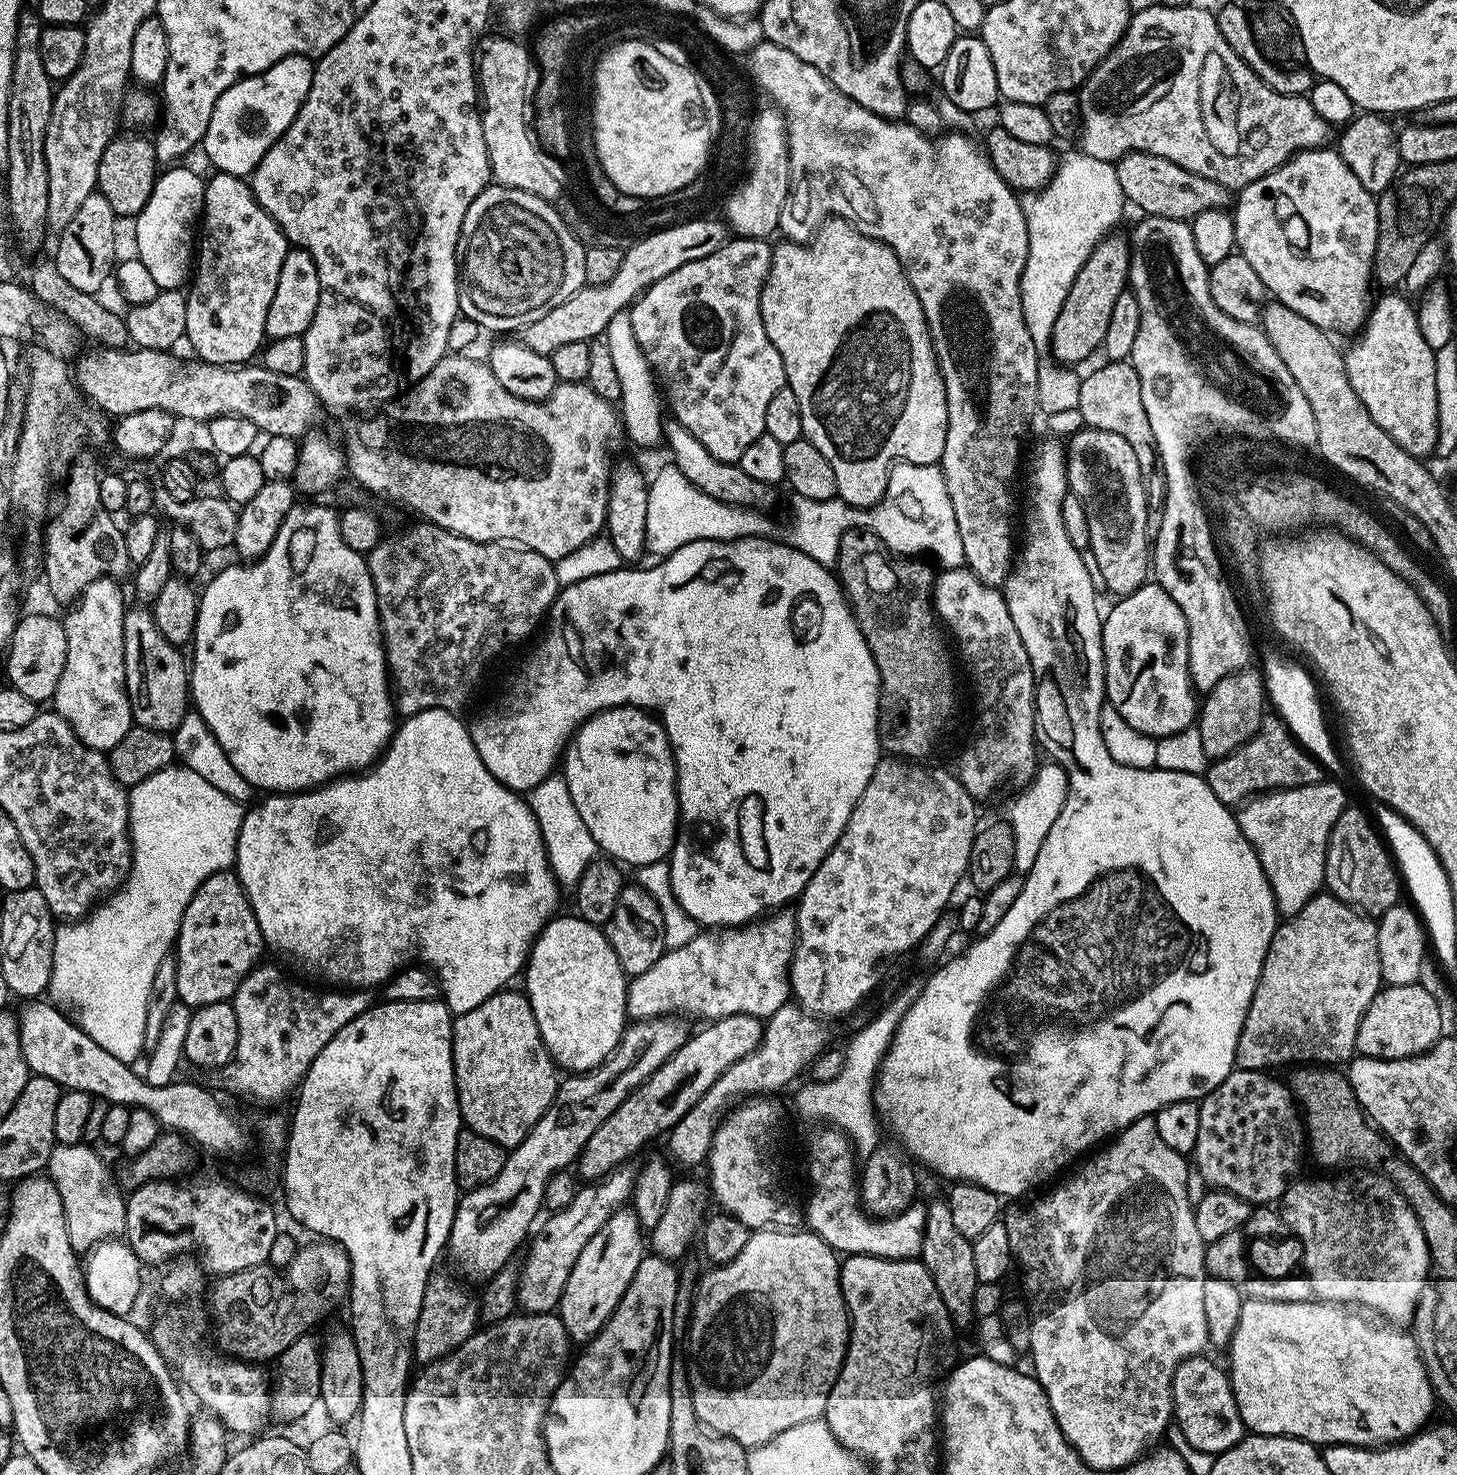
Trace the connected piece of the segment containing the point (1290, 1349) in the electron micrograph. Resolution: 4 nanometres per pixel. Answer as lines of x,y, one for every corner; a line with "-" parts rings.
1294,1298
1290,1302
1245,1299
1242,1314
1238,1314
1238,1326
1234,1330
1234,1338
1228,1343
1226,1355
1228,1355
1226,1368
1230,1373
1232,1393
1236,1399
1240,1417
1245,1429
1258,1436
1293,1436
1317,1446
1349,1444
1355,1448
1383,1448
1395,1446
1407,1440
1409,1436
1415,1436
1429,1423
1427,1420
1432,1416
1434,1393
1424,1364
1420,1361
1420,1349
1417,1348
1415,1339
1397,1325
1390,1324
1383,1318
1377,1318
1359,1307
1349,1306
1344,1302
1315,1298
1309,1298
1309,1300

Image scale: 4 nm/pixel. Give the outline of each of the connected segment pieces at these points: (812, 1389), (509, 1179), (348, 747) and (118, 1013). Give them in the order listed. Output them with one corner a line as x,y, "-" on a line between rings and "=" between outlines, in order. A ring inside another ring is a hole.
756,1230
749,1235
746,1246
742,1246
738,1258
729,1264
712,1266
708,1273
697,1283
692,1298
692,1315
688,1317
686,1335
688,1335
688,1381
694,1398
694,1414
713,1428
718,1434
726,1438
734,1438
746,1450
751,1450
770,1442
782,1434
782,1430
790,1430
790,1426
798,1426
798,1422
819,1420
826,1410
826,1398
838,1378
840,1368
844,1364
844,1355
848,1349
848,1307
844,1295
840,1292
840,1265
841,1257
829,1244
822,1242
814,1233
801,1230
=
675,1016
637,1020
624,1029
620,1045
597,1068
569,1075
559,1081
551,1106
538,1118
521,1144
508,1152
502,1170
490,1182
465,1191
459,1197
448,1235
449,1256
472,1280
487,1282
498,1270
509,1267
518,1244
533,1231
536,1215
542,1212
544,1187
553,1173
575,1165
594,1130
622,1106
630,1093
670,1054
679,1050
690,1035
689,1021
-
572,1164
572,1165
568,1165
-
529,1231
529,1232
528,1232
=
298,502
286,514
274,538
274,542
264,556
251,562
235,562
224,568
199,593
200,605
194,634
190,645
190,704
206,722
206,726
218,738
218,746
226,750
226,758
234,762
234,770
252,784
253,789
264,794
287,794
306,792
318,788
329,780
343,778
349,774
359,774
372,767
392,739
394,723
394,692
390,687
388,663
384,657
384,640
380,636
380,619
374,594
374,582
370,578
367,559
361,553
350,550
342,542
340,518
337,509
327,508
320,502
=
183,766
163,768
158,770
158,774
150,774
150,778
131,785
128,794
128,839
132,842
132,868
129,870
127,878
111,896
101,900
85,919
64,922
57,927
56,937
54,938
52,977
48,983
48,992
51,999
61,1009
67,1010
74,1023
87,1036
94,1038
94,1042
98,1042
98,1046
102,1046
102,1050
114,1054
114,1058
118,1058
124,1064
135,1065
136,1059
140,1055
141,1057
145,1055
146,1006
150,1002
150,982
154,982
154,974
158,970
162,958
173,951
176,935
180,932
180,923
184,917
184,911
186,906
190,906
190,898
194,898
198,886
202,886
202,882
206,882
206,878
210,878
219,872
229,871
235,865
238,834
244,821
245,811
245,805
241,801
222,794
222,790
214,790
214,786
210,786
210,782
206,782
201,776
194,774
194,770

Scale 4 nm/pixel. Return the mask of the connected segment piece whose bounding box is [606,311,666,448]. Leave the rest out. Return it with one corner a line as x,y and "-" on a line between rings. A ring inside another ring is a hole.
627,311
614,314
608,323
606,343
610,346
610,354
614,366
618,370
618,379
622,382
622,395
619,398
618,411
623,431
636,444
644,448
652,448
664,440
666,408
662,403
662,392
658,387
656,374
653,372
642,346
638,346
638,338
634,338
632,317

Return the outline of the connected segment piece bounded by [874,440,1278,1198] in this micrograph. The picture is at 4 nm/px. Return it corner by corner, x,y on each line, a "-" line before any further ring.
1052,440
1038,445
1036,453
1032,456
1032,461
1028,464
1028,493
1024,496
1024,549
1021,552
1019,549
1015,553
1012,568
1009,569
1008,576
1002,585
1004,601
1010,610
1010,618
1014,618
1014,630
1018,630
1018,638
1022,638
1022,642
1026,646
1026,654
1030,658
1030,666
1032,667
1032,677
1036,683
1036,742
1043,751
1045,748
1052,755
1049,757
1068,773
1066,802
1062,806
1062,814
1058,814
1058,819
1054,822
1054,826
1050,826
1050,834
1046,834
1046,842
1042,842
1042,850
1038,850
1038,859
1035,860
1034,866
1024,876
1022,894
1018,894
1018,899
1014,902
1014,906
1010,906
1010,910
1006,910
1002,922
998,922
998,926
994,926
994,930
990,930
990,934
973,939
973,944
961,956
956,956
953,960
945,959
939,965
941,968
928,981
923,981
918,998
912,1003
910,1010
906,1010
902,1022
896,1027
896,1033
890,1042
888,1053
882,1058
880,1070
876,1073
876,1086
874,1089
874,1103
879,1119
883,1121
886,1128
886,1123
888,1123
889,1130
900,1139
898,1141
899,1147
917,1165
925,1164
926,1167
933,1168
938,1175
949,1176
949,1181
952,1182
980,1184
986,1190
995,1192
1001,1198
1022,1195
1035,1180
1050,1179
1059,1170
1060,1160
1062,1163
1068,1164
1075,1156
1081,1155
1080,1157
1083,1157
1089,1150
1097,1147
1096,1140
1100,1140
1099,1142
1107,1141
1109,1138
1115,1137
1117,1132
1128,1128
1134,1121
1141,1120
1144,1116
1152,1116
1160,1108
1170,1103
1178,1102
1179,1100
1199,1102
1205,1096
1209,1096
1236,1068
1236,1051
1238,1050
1238,1038
1242,1034
1242,1022
1246,1022
1246,1014
1250,1010
1250,1002
1254,998
1254,990
1258,986
1258,978
1262,974
1262,962
1266,962
1266,950
1270,950
1270,938
1274,938
1278,923
1278,913
1272,887
1262,870
1262,862
1258,858
1256,849
1250,846
1250,842
1242,834
1240,823
1237,822
1233,809
1229,805
1223,804
1214,794
1214,790
1210,790
1207,779
1203,775
1176,773
1157,767
1131,768
1130,766
1122,766
1118,762
1114,762
1114,758
1110,758
1110,750
1106,750
1104,739
1102,738
1102,730
1100,729
1100,714
1106,704
1106,697
1104,695
1104,651
1102,650
1102,634
1100,633
1102,627
1102,608
1100,612
1099,606
1096,605
1096,588
1098,589
1098,584
1094,579
1093,569
1086,566
1081,549
1076,548
1074,542
1070,542
1070,538
1066,534
1066,526
1062,526
1062,498
1066,498
1068,492
1068,461
1066,459
1065,445
1063,443
1055,444

